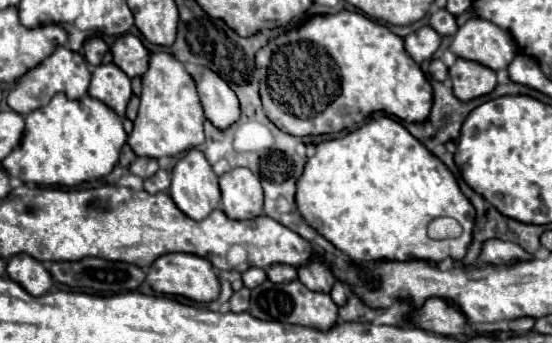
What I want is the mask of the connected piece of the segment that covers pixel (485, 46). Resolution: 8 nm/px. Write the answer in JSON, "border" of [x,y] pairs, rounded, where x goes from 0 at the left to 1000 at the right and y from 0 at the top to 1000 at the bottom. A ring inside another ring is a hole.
{"border":[[[850,52],[821,105],[813,146],[842,175],[868,181],[889,204],[915,204],[937,157],[929,105],[893,64]]]}

